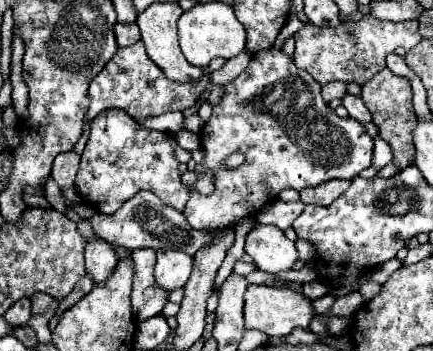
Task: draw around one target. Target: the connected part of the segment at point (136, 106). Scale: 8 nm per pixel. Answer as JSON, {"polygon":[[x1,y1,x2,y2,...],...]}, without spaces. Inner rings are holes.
{"polygon":[[139,40,129,48,119,48,115,52,115,56,109,60,109,64,105,64,105,68,93,78,93,82,89,86,91,108,87,112,87,122,93,120,99,112,109,110,109,108,121,108,135,120,159,116,159,114,173,112,173,110,185,110,185,108,191,108,197,102,197,98,205,90,207,82,209,82,209,76,203,74,203,78,199,78,199,84,187,82,181,88,179,82,169,80,157,68,157,64,147,56,143,42],[197,90,199,90,199,94,197,94]]}

